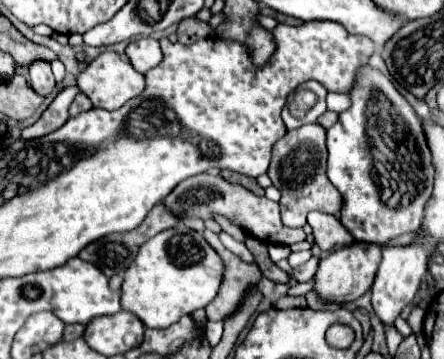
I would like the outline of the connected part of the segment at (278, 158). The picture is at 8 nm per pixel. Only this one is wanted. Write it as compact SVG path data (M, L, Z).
M308 124L298 130L288 130L284 138L274 144L268 176L280 190L282 222L290 228L302 228L310 210L336 214L342 208L340 192L328 182L326 176L326 130L320 124Z

